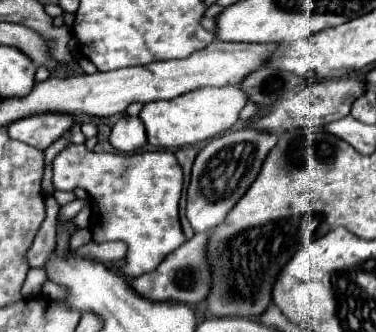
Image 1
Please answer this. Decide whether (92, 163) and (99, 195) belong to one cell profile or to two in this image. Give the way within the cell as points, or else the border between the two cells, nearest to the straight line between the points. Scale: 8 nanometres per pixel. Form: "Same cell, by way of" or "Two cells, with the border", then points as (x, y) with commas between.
Same cell, by way of (94, 173), (91, 189)

